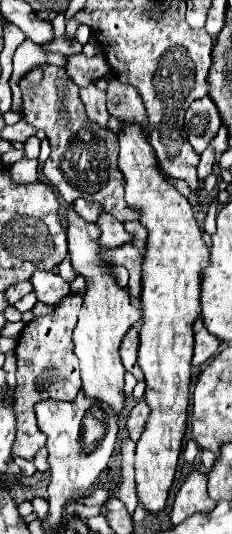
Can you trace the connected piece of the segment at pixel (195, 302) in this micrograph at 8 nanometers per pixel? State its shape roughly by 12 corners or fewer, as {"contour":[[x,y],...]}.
{"contour":[[122,121],[126,203],[148,231],[138,499],[164,509],[186,431],[210,251],[148,135]]}

